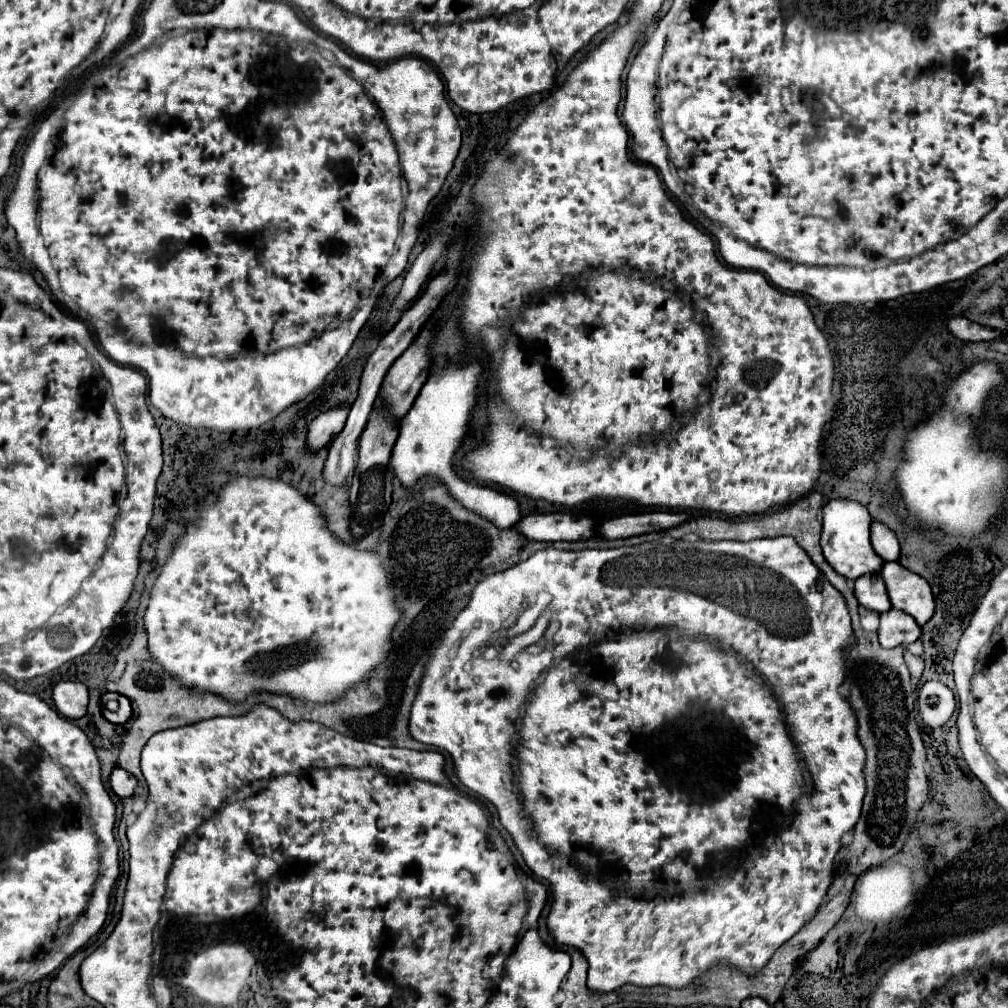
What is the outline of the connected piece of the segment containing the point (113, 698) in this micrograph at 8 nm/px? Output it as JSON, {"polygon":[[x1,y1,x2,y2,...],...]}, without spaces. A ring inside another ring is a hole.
{"polygon":[[106,692,102,696,102,714,112,724,126,724,132,716,132,704,126,696,116,692]]}

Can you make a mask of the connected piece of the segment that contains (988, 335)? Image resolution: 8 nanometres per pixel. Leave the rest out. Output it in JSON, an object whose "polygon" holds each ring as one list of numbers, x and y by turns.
{"polygon":[[956,316,948,322,948,330,960,338,960,340,966,340,966,342,992,342,992,340,998,340,1000,336,1004,336,1004,332,1000,330,994,330,994,328,988,328,988,326,982,326,982,324,976,324,964,316]]}

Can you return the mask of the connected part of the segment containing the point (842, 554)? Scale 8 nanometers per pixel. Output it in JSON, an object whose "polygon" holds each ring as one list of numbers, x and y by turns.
{"polygon":[[830,500,824,506,824,528,822,528,822,550,828,564,848,580,856,580,864,574,878,574,884,566,884,560,876,556,870,544,870,524,872,518,860,502,852,500]]}

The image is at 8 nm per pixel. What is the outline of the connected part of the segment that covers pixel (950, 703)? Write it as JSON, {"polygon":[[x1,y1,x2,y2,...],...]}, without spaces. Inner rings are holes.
{"polygon":[[926,682,920,688,918,708,920,708,922,722,926,726,940,728,950,720,954,708,956,708,956,700,954,700,952,690,948,686,944,686,942,682]]}

